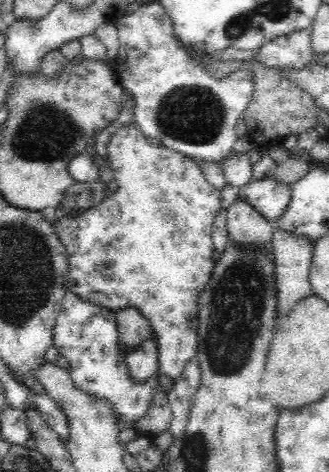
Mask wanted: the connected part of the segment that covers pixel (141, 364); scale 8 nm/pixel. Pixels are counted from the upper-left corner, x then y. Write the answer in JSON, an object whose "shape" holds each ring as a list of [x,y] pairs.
{"shape":[[[155,333],[145,339],[135,351],[129,351],[127,355],[129,373],[135,381],[147,381],[149,375],[159,371],[159,343]]]}

